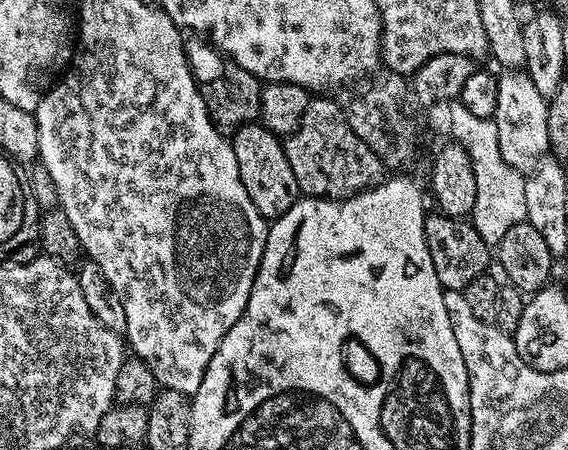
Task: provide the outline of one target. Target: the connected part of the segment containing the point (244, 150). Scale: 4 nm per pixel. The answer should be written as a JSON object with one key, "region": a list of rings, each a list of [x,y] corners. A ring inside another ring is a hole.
{"region":[[[260,121],[249,122],[240,126],[231,136],[235,164],[239,164],[239,180],[243,180],[243,188],[247,188],[247,196],[251,196],[251,204],[267,220],[281,218],[296,204],[299,197],[295,172],[291,172],[291,164],[287,164],[285,147],[282,139],[272,134]]]}

